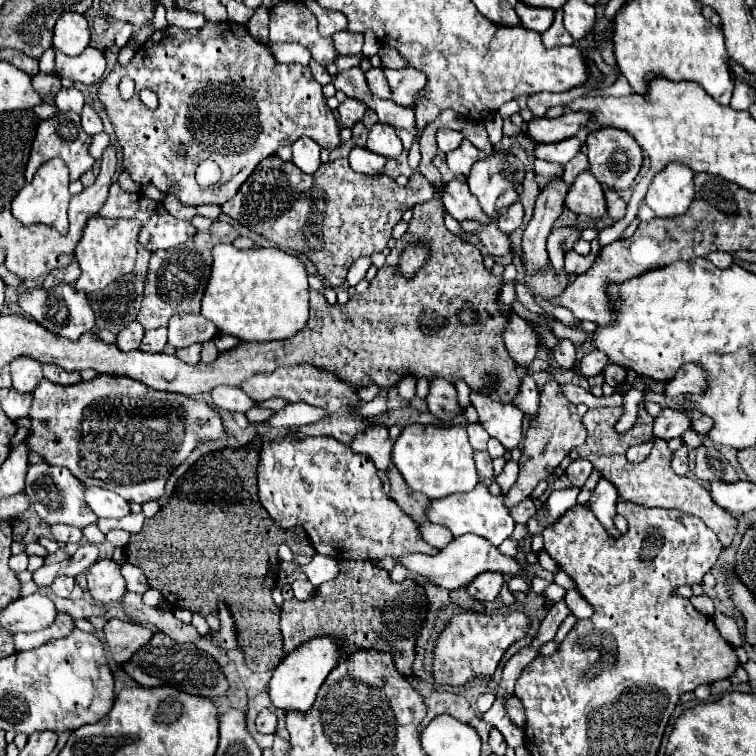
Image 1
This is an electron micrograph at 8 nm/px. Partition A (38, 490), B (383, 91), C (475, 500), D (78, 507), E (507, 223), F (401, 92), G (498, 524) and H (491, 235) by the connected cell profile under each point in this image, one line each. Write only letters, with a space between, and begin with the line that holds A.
A D
B
C G
E
F
H

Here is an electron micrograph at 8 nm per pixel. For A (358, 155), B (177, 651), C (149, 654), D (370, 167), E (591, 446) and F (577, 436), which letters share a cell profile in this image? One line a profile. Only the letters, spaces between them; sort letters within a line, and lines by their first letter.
A D
B C
E
F

